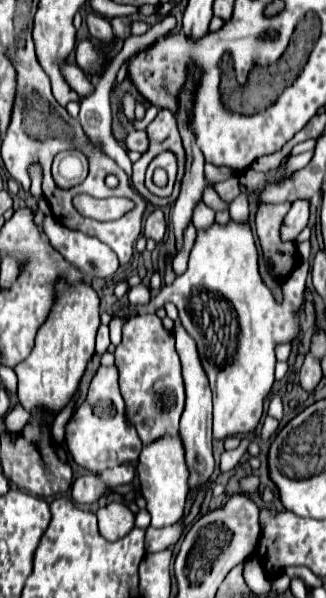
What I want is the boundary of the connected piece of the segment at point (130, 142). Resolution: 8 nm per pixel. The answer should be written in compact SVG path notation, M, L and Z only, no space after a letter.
M131 130L131 132L127 132L123 144L125 144L125 148L129 148L129 150L145 152L145 150L147 150L147 134L145 134L143 130Z

